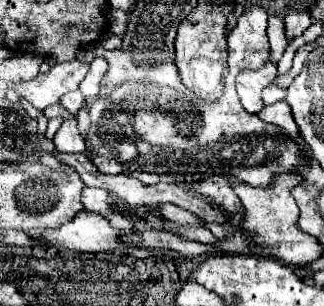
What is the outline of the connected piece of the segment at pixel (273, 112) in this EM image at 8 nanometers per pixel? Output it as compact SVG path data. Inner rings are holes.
M279 101L279 103L275 103L275 105L265 107L265 109L259 113L259 117L261 117L263 121L269 121L269 123L281 127L283 131L287 131L287 135L293 135L293 139L297 139L297 141L301 143L301 147L305 147L305 141L303 141L301 135L299 135L299 127L297 127L297 123L295 123L295 119L293 119L293 115L291 115L291 111L289 111L289 105L287 105L285 101Z

